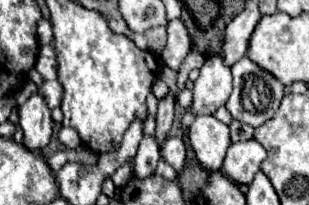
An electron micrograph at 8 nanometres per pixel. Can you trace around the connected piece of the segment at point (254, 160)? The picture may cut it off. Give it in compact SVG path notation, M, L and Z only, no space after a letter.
M256 140L234 142L226 152L222 170L230 180L238 184L250 184L254 174L260 170L264 158L266 158L266 150Z

